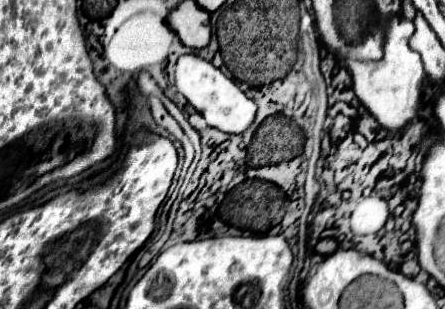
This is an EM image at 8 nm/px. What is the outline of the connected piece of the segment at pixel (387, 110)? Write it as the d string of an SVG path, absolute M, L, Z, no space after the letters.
M392 15L386 25L384 57L380 61L354 61L354 59L342 61L342 65L348 69L352 77L352 89L358 101L392 137L400 133L418 115L420 109L422 83L426 73L420 55L408 45L412 35L414 35L414 23L402 15Z

